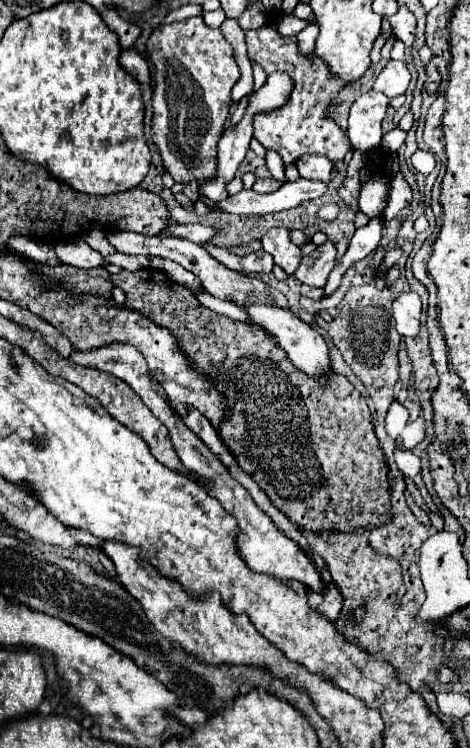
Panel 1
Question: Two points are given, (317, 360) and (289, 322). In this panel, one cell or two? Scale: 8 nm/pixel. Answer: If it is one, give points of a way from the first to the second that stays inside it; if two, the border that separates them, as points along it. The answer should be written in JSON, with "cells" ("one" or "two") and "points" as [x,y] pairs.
{"cells":"one","points":[[307,338]]}

